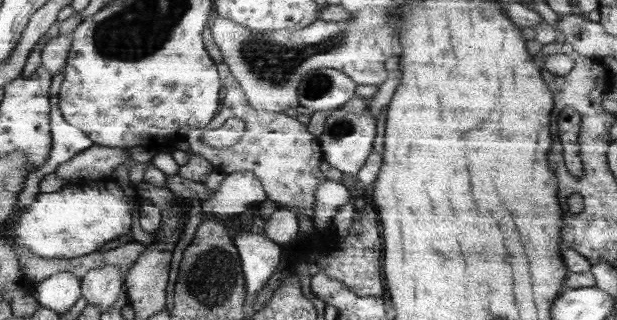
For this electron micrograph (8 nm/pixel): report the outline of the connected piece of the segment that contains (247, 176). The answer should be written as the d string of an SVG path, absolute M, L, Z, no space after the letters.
M252 171L226 175L216 191L212 191L212 199L202 203L202 209L212 215L238 215L248 211L250 207L258 207L268 199L268 191L260 177Z

